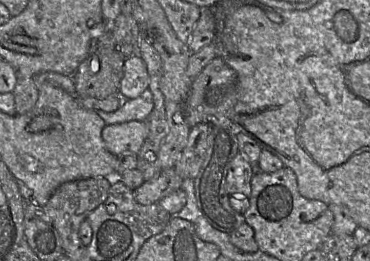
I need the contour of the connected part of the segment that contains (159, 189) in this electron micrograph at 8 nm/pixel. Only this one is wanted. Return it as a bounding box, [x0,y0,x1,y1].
[134,168,182,205]

